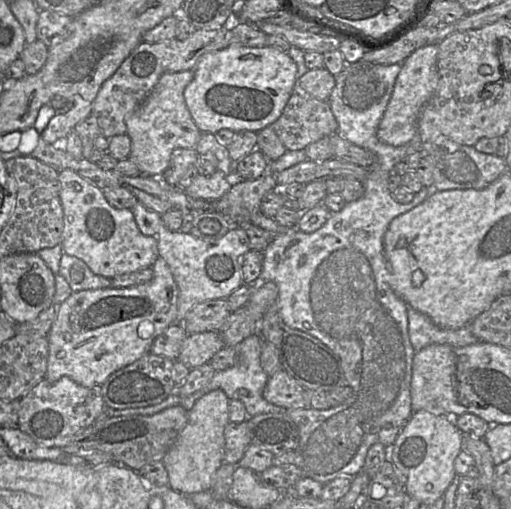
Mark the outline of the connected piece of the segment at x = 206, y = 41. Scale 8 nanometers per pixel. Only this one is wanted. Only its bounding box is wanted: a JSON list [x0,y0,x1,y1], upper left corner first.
[92,24,232,138]

